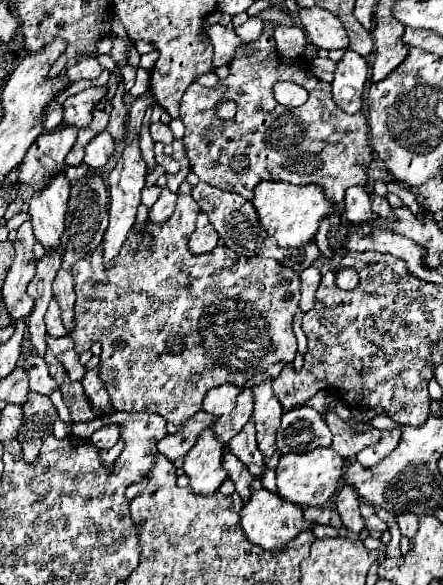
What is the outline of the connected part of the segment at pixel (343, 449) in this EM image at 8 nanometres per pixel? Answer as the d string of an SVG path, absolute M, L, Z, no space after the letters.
M328 409L324 413L324 419L334 435L334 441L332 441L332 449L342 455L344 459L350 459L354 457L358 451L362 451L366 445L374 445L378 443L380 439L380 431L378 429L370 429L368 433L364 435L358 435L348 423L344 423L332 409Z

